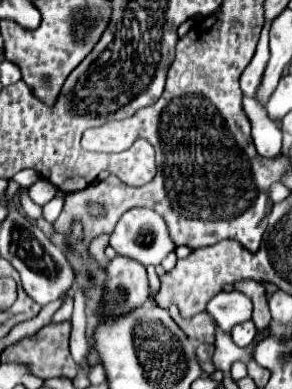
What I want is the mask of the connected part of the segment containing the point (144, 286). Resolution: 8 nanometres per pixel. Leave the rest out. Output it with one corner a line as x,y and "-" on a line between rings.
117,256
105,272
105,300
101,300
101,316
123,316
149,300
149,282
143,264

